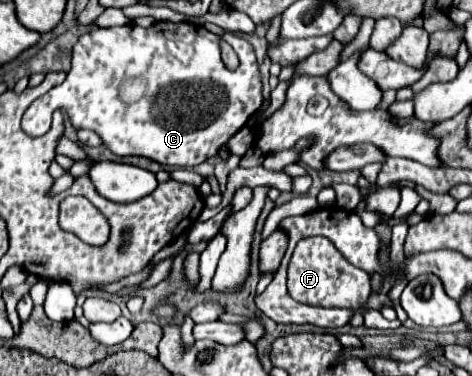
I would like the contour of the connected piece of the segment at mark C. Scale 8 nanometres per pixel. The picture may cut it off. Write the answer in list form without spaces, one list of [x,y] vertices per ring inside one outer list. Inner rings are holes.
[[[155,22],[149,28],[137,24],[125,24],[117,28],[93,28],[79,38],[73,48],[71,70],[63,84],[55,86],[41,98],[37,98],[25,111],[22,130],[31,137],[40,137],[50,129],[52,114],[55,110],[65,110],[71,124],[81,130],[95,130],[103,144],[117,156],[145,156],[165,166],[187,166],[193,168],[217,154],[227,140],[237,134],[245,122],[263,104],[263,84],[261,72],[255,58],[253,46],[233,32],[217,36],[203,26],[181,22]],[[219,42],[229,42],[241,64],[235,72],[227,70],[221,60]],[[127,78],[141,78],[147,82],[143,98],[135,104],[125,104],[119,100],[119,86]]]

